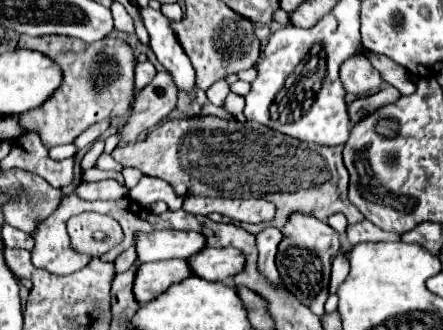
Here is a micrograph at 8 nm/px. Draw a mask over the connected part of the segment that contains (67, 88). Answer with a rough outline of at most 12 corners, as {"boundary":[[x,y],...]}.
{"boundary":[[20,35],[62,83],[20,115],[48,149],[72,143],[134,101],[122,39]]}

